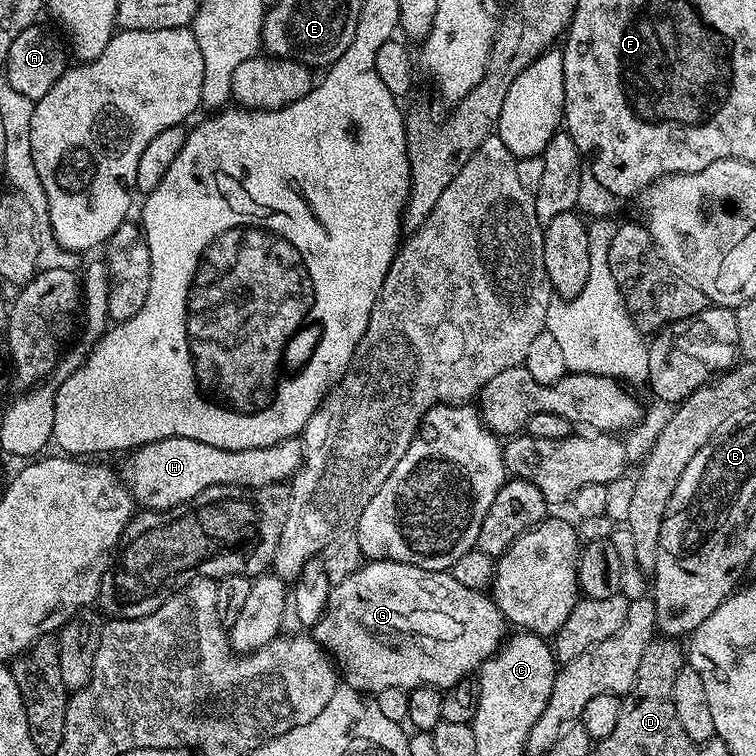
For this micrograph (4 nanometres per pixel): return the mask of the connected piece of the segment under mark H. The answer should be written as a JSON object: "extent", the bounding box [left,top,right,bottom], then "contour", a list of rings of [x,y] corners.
{"extent":[118,436,304,510],"contour":[[[175,436],[144,444],[124,458],[124,465],[118,468],[118,475],[124,481],[124,486],[132,495],[133,501],[144,510],[163,510],[190,502],[190,498],[202,494],[202,490],[210,490],[210,486],[261,488],[291,481],[301,462],[304,461],[304,446],[297,437],[291,436],[282,442],[274,442],[274,446],[262,446],[250,450],[222,450],[218,446],[210,446],[194,438]]]}

